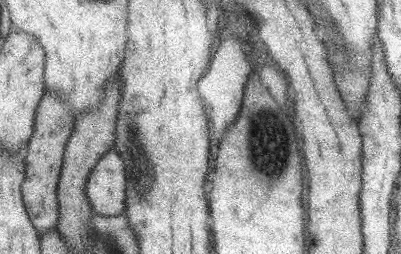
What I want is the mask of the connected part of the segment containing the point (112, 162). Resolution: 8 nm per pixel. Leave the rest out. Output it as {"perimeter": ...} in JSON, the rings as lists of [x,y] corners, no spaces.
{"perimeter":[[[114,147],[90,173],[88,196],[96,213],[106,216],[125,214],[127,184],[126,161]]]}

